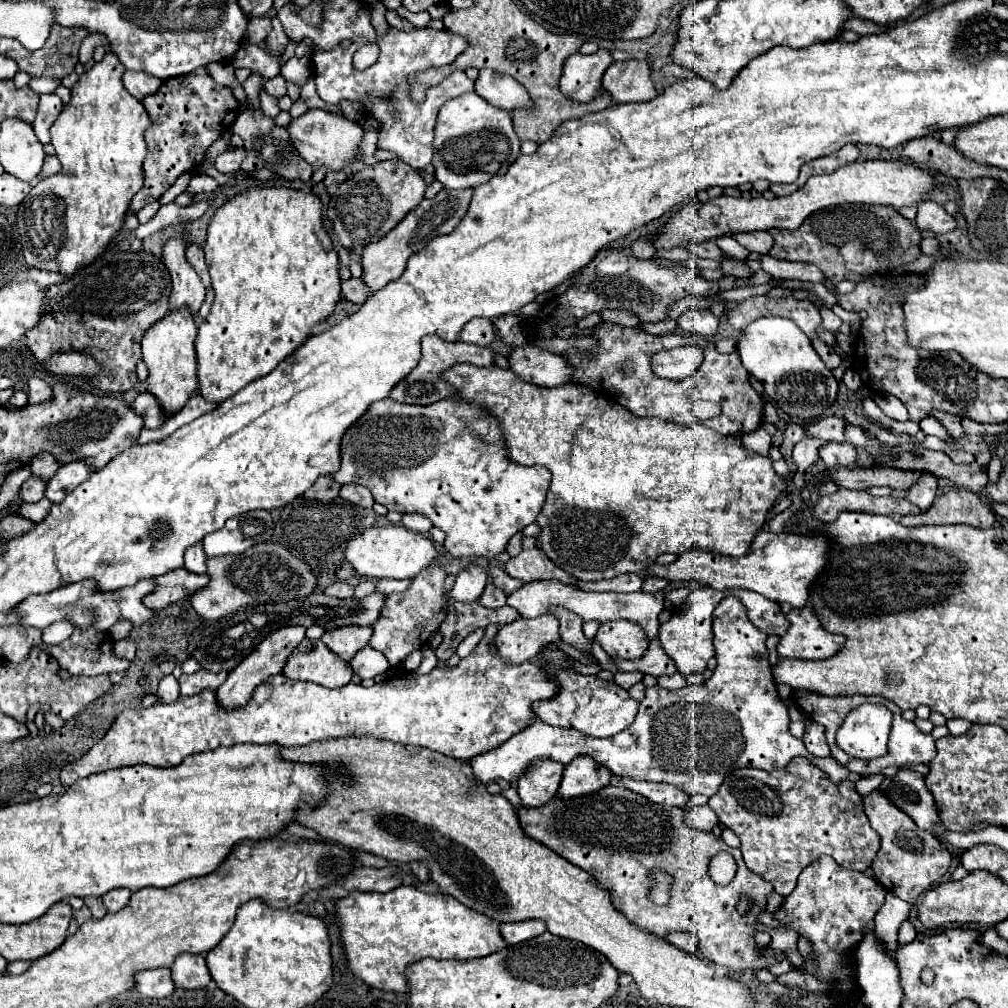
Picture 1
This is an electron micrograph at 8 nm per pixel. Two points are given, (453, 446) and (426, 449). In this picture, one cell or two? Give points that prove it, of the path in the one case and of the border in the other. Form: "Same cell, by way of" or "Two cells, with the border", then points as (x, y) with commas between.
Same cell, by way of (439, 447)

